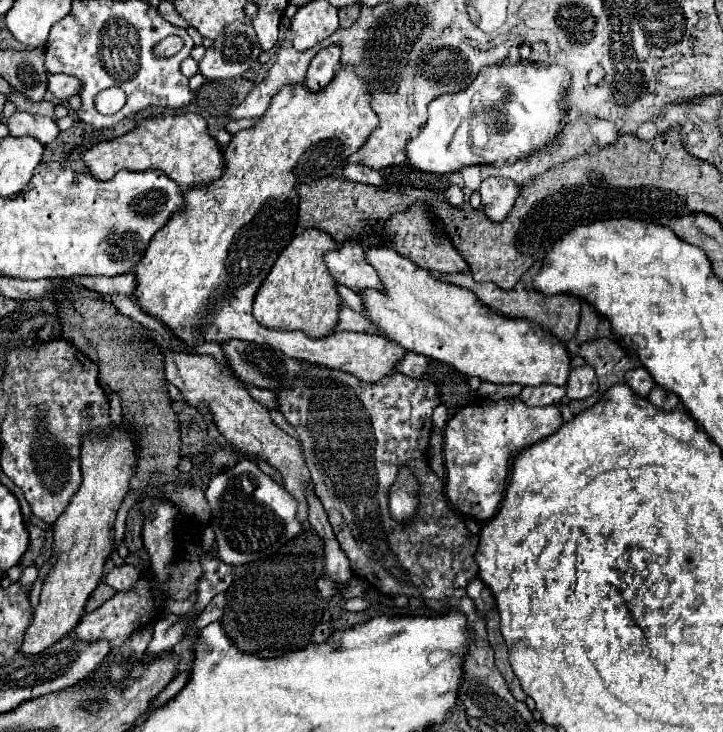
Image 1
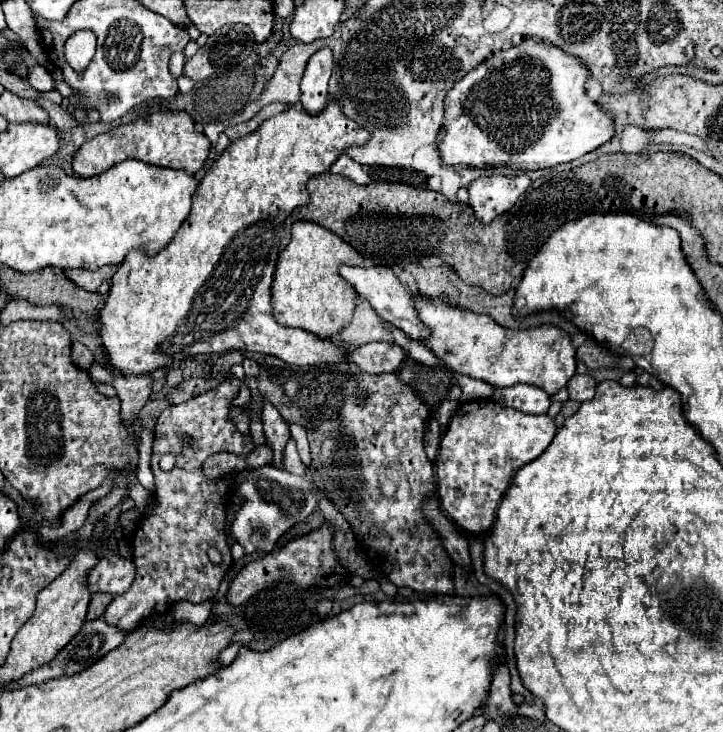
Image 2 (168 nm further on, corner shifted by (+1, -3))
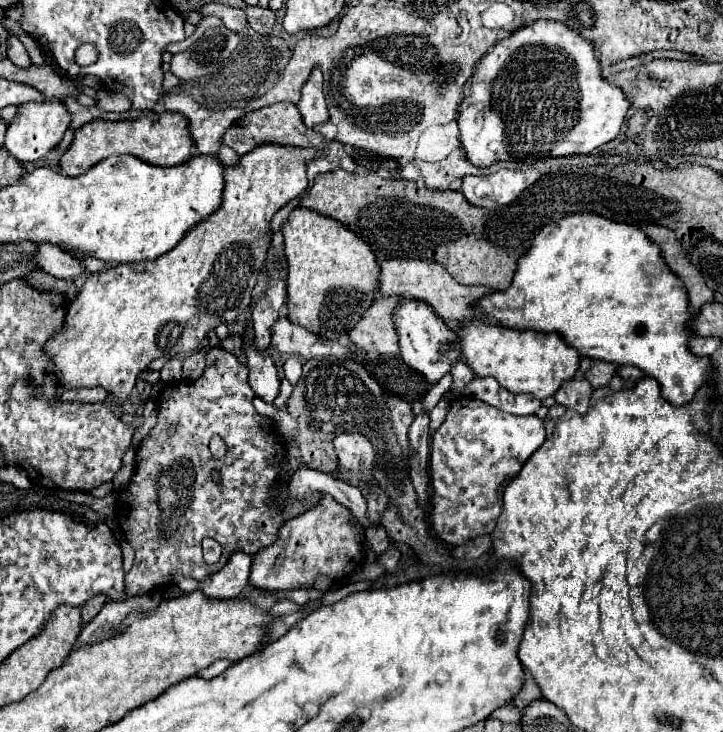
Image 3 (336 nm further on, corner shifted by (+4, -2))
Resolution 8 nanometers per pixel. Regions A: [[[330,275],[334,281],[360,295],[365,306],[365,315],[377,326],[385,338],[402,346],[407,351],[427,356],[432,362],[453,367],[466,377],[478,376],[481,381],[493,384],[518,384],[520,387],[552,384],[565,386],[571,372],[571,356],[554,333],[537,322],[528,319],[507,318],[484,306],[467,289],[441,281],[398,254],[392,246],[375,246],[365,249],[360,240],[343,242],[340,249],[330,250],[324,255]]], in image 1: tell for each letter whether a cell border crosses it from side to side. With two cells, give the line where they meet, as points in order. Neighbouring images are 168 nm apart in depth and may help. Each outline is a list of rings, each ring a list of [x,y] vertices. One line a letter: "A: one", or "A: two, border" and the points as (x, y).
A: two, border (365, 249), (366, 260), (375, 269), (383, 289), (367, 288), (358, 294)

